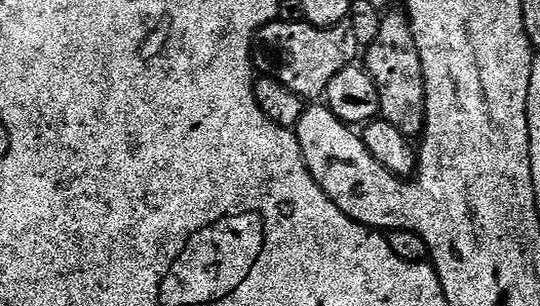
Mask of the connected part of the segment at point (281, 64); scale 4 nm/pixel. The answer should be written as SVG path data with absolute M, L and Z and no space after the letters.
M275 19L256 33L252 59L257 73L282 82L286 90L294 90L305 102L312 102L323 97L326 86L330 86L330 78L334 78L338 70L357 59L356 51L358 45L351 23L338 24L335 28L315 28L307 22L287 24Z

